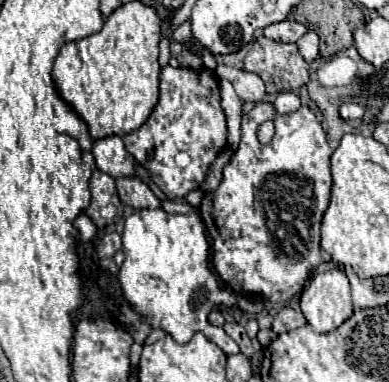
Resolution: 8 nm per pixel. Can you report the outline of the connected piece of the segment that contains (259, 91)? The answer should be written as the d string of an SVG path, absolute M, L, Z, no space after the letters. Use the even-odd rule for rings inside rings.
M217 66L217 76L229 80L243 102L261 102L265 98L265 84L253 72L235 70L229 66Z

